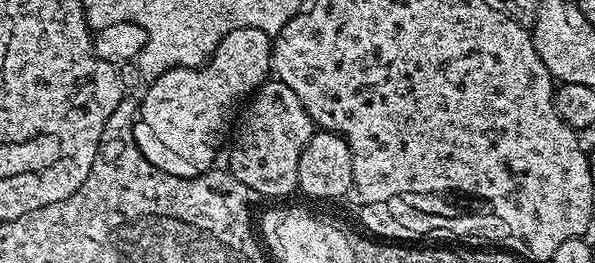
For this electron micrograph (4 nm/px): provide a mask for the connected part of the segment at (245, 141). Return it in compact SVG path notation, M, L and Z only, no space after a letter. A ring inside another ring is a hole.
M269 79L252 94L243 109L230 141L232 154L228 157L227 168L261 198L295 194L298 189L298 159L302 159L302 151L314 132L310 115L302 107L302 99L298 99L286 83Z

